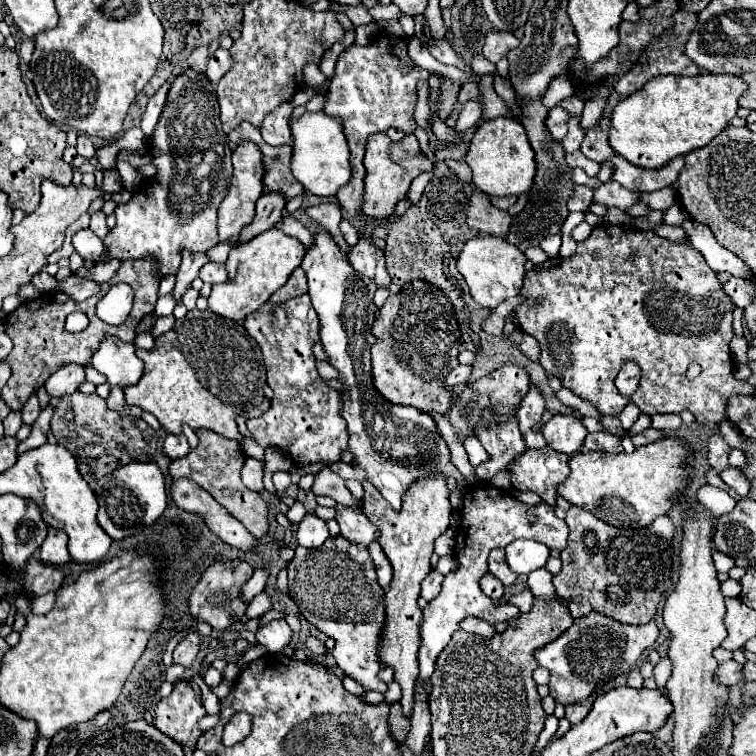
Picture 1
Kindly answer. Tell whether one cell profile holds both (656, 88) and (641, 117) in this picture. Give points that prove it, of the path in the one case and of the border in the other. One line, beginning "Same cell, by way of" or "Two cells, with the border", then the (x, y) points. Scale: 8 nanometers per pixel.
Same cell, by way of (654, 113)

